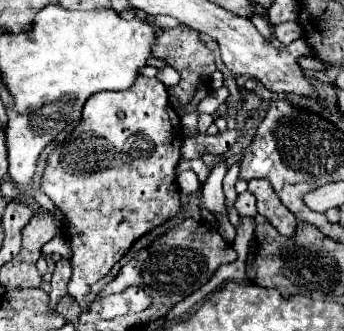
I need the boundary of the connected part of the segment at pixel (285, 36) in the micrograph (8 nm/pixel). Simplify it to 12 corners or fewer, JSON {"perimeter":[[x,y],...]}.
{"perimeter":[[296,21],[274,27],[274,37],[288,45],[300,35]]}

